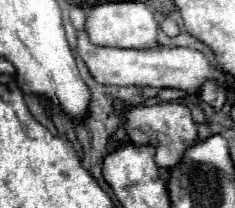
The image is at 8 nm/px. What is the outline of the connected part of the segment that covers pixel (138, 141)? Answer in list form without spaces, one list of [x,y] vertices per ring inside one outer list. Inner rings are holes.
[[[114,99],[114,111],[124,119],[124,129],[134,145],[156,147],[154,159],[156,159],[158,167],[172,169],[180,161],[182,153],[198,139],[196,123],[192,121],[190,109],[180,101],[172,101],[170,105],[160,103],[160,105],[150,105],[150,107],[136,107],[124,99]]]

